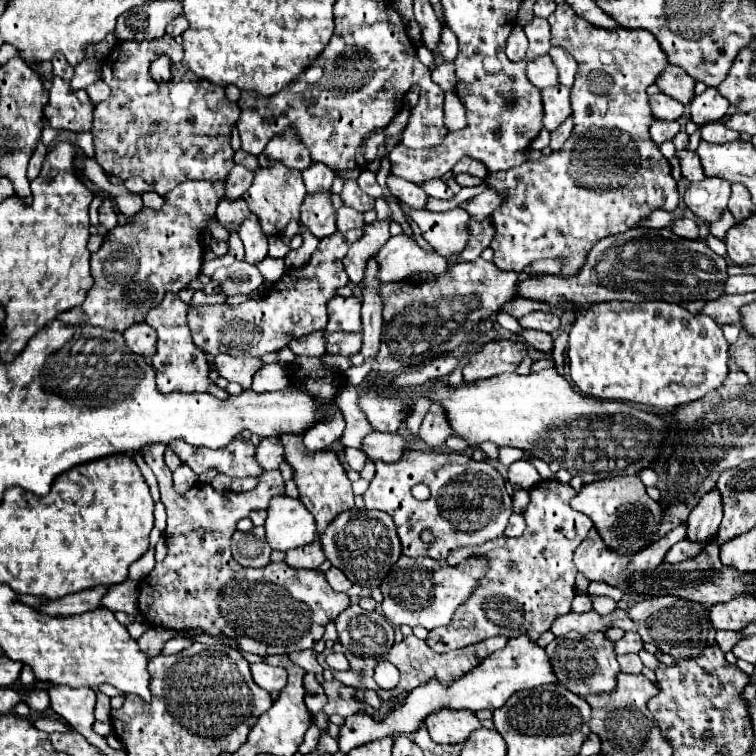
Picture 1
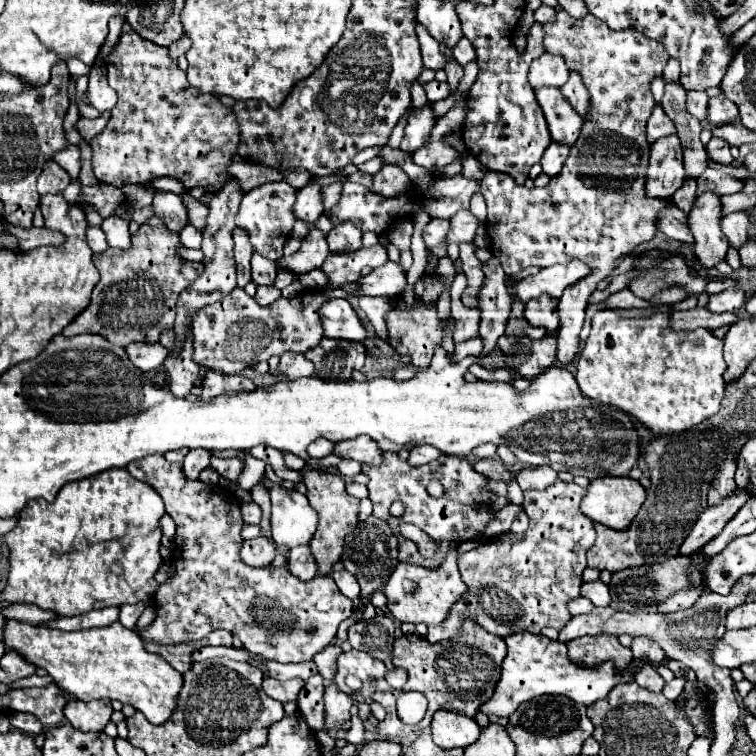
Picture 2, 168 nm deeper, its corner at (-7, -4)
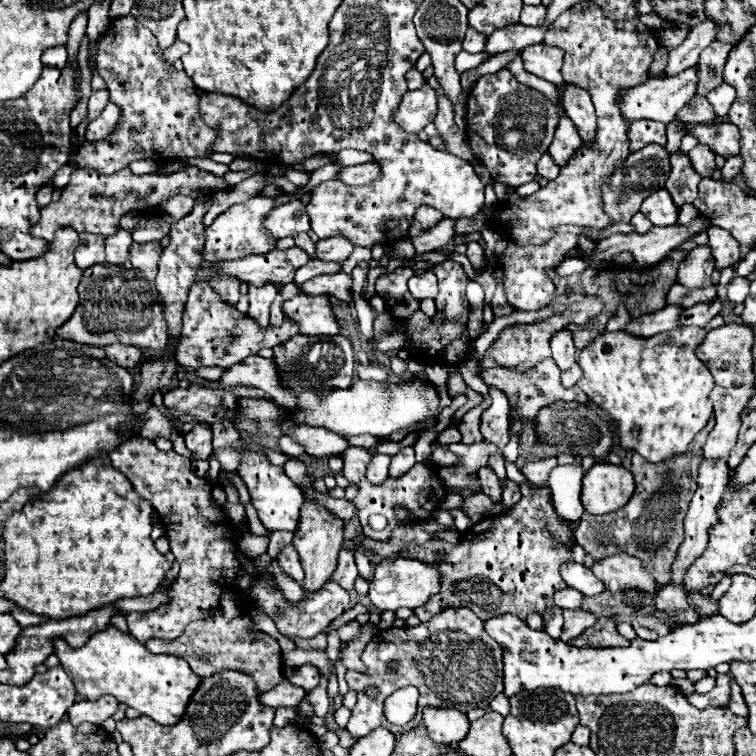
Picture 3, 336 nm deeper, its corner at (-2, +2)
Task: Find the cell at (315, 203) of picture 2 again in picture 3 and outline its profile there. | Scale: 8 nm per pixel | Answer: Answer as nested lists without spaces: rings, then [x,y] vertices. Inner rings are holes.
[[[294,200],[272,208],[272,214],[268,212],[268,220],[264,220],[264,226],[268,226],[268,232],[272,232],[274,240],[280,240],[284,236],[308,232],[310,218],[306,214],[306,206],[300,200]]]

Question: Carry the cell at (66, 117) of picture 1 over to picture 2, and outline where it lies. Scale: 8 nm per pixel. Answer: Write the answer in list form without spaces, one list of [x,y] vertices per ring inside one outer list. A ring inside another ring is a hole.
[[[101,112],[97,118],[79,118],[77,120],[77,124],[75,124],[75,128],[77,128],[77,132],[85,138],[85,142],[89,142],[91,138],[95,138],[103,128],[105,128],[105,124],[107,124],[107,120],[109,120],[109,112]]]

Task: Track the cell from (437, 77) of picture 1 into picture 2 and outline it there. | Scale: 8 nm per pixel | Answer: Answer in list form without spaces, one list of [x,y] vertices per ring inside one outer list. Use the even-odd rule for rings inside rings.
[[[431,80],[429,84],[425,84],[425,92],[427,92],[427,100],[429,102],[437,102],[449,96],[449,84],[447,82],[437,82]]]

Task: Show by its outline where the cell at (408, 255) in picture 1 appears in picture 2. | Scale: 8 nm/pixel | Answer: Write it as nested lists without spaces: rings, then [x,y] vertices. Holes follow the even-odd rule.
[[[387,260],[383,266],[359,278],[361,290],[367,296],[399,296],[407,284],[407,272],[399,262]]]

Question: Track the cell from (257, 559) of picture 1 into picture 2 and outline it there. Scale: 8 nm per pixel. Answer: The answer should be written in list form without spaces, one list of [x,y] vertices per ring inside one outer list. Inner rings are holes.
[[[259,536],[259,538],[253,538],[253,540],[245,540],[239,554],[241,554],[241,560],[247,566],[265,568],[265,566],[271,566],[271,562],[277,554],[277,546],[271,538]]]

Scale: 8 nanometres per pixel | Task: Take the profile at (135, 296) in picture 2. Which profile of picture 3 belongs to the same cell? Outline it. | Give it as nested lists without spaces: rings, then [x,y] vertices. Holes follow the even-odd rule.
[[[158,242],[132,244],[126,264],[94,264],[86,268],[78,286],[80,302],[76,306],[76,312],[58,328],[56,336],[100,348],[122,342],[140,350],[164,350],[168,346],[168,330],[162,300],[154,286],[160,254],[162,246]]]

